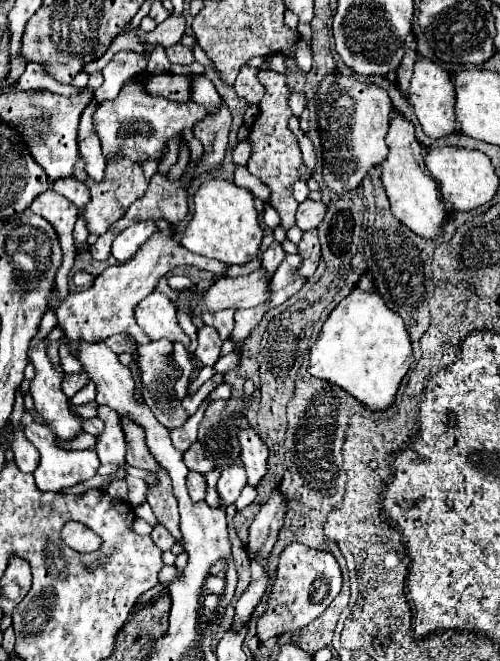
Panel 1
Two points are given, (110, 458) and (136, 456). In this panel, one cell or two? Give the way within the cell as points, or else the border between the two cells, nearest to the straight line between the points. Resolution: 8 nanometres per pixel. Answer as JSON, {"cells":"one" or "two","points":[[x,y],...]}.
{"cells":"two","points":[[122,417],[122,426],[125,432],[127,444],[127,452],[125,455],[126,462]]}

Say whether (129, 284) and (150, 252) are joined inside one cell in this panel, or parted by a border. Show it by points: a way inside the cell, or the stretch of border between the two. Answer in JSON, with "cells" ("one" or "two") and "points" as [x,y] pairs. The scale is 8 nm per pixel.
{"cells":"one","points":[[143,273]]}

